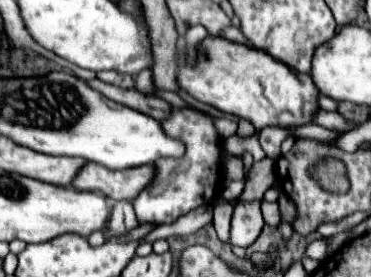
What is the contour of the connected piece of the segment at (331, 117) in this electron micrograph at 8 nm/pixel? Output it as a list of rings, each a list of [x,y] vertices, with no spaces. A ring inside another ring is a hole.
[[[318,109],[318,111],[314,113],[312,123],[314,123],[314,125],[322,125],[322,127],[332,129],[332,131],[336,129],[336,131],[340,131],[340,133],[354,129],[354,127],[350,127],[350,123],[348,123],[342,115],[338,115],[336,111],[324,111],[324,109]]]

